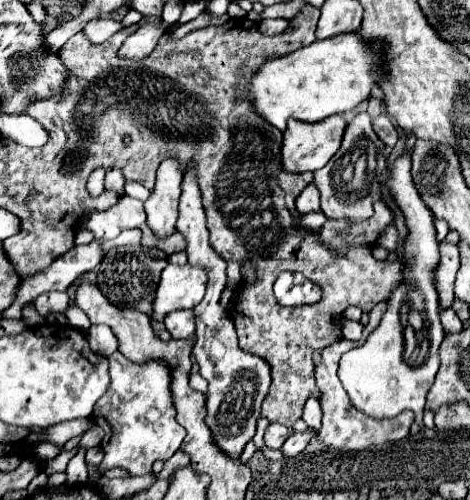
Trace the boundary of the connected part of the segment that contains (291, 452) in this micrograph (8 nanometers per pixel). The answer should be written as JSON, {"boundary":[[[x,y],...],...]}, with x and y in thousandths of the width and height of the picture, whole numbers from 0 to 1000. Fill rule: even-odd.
{"boundary":[[[660,862],[617,870],[617,874],[604,882],[604,890],[600,890],[604,914],[630,914],[638,902],[647,902],[647,894],[655,890],[660,878],[664,878],[664,866],[660,866]]]}

